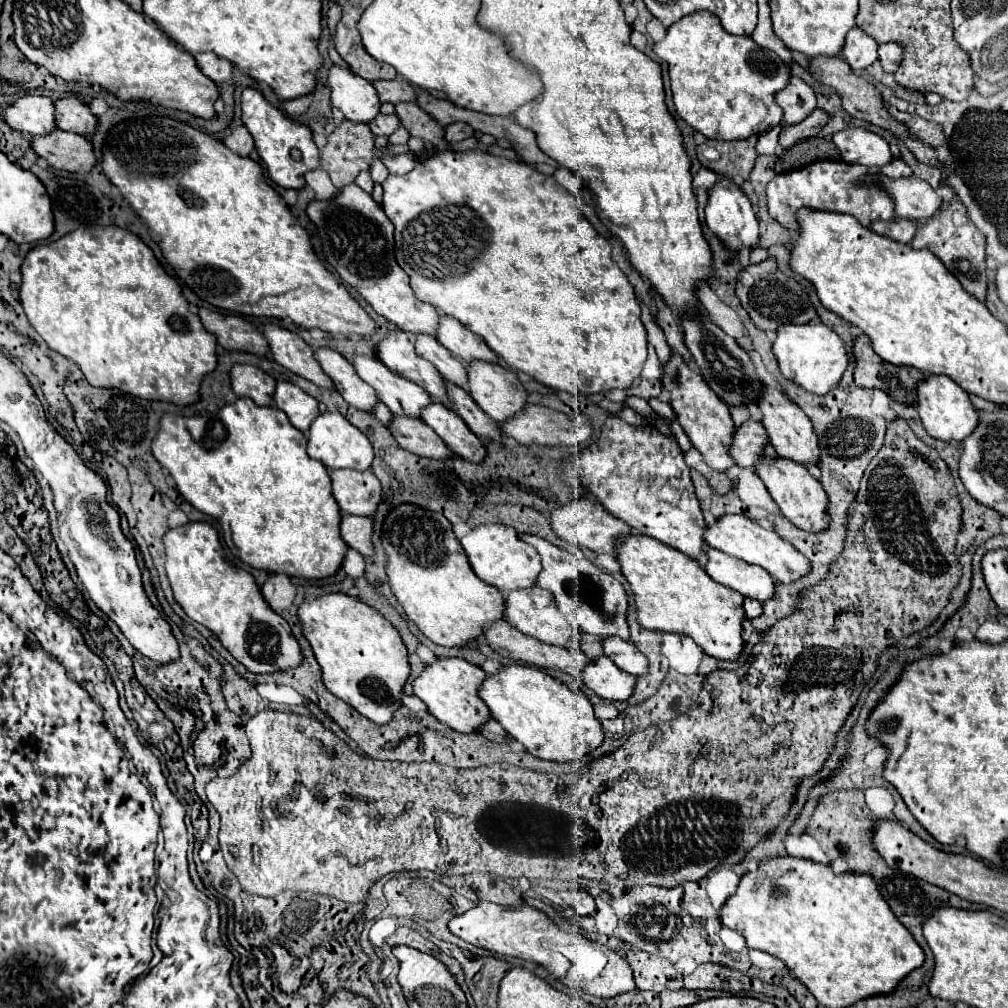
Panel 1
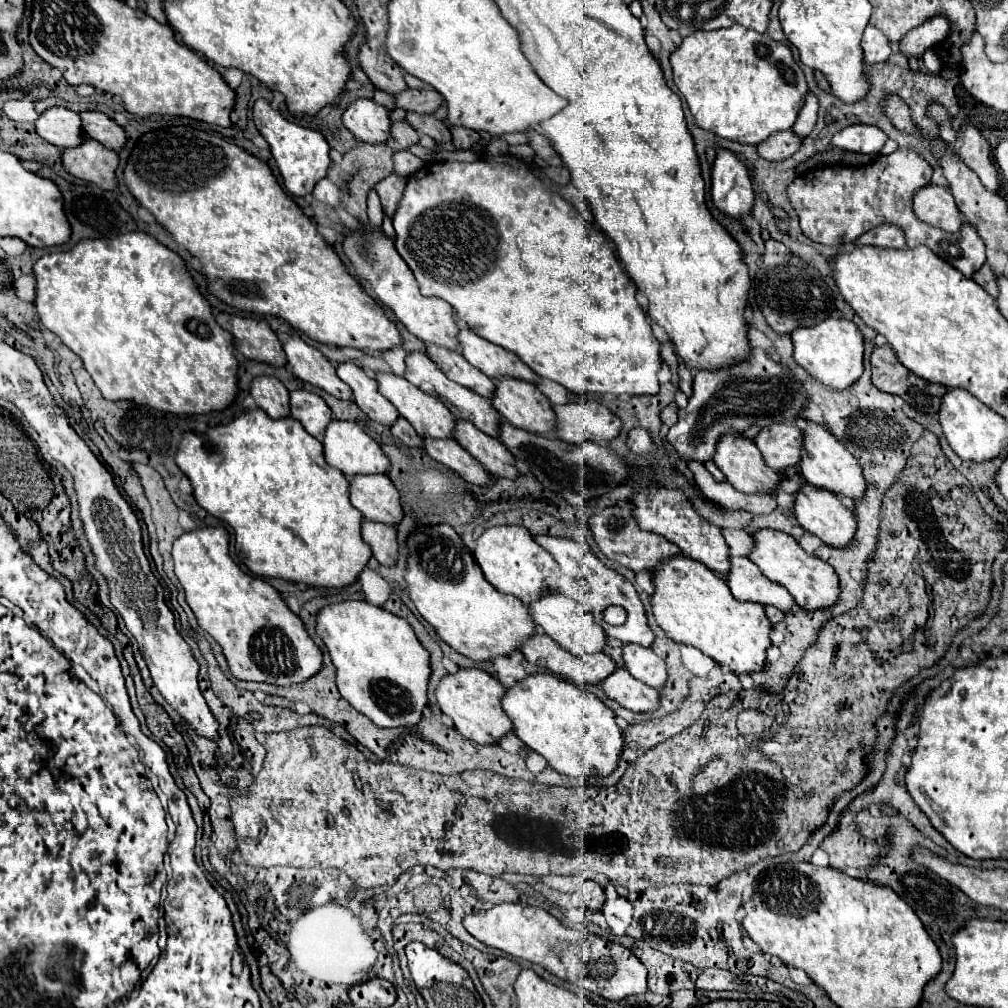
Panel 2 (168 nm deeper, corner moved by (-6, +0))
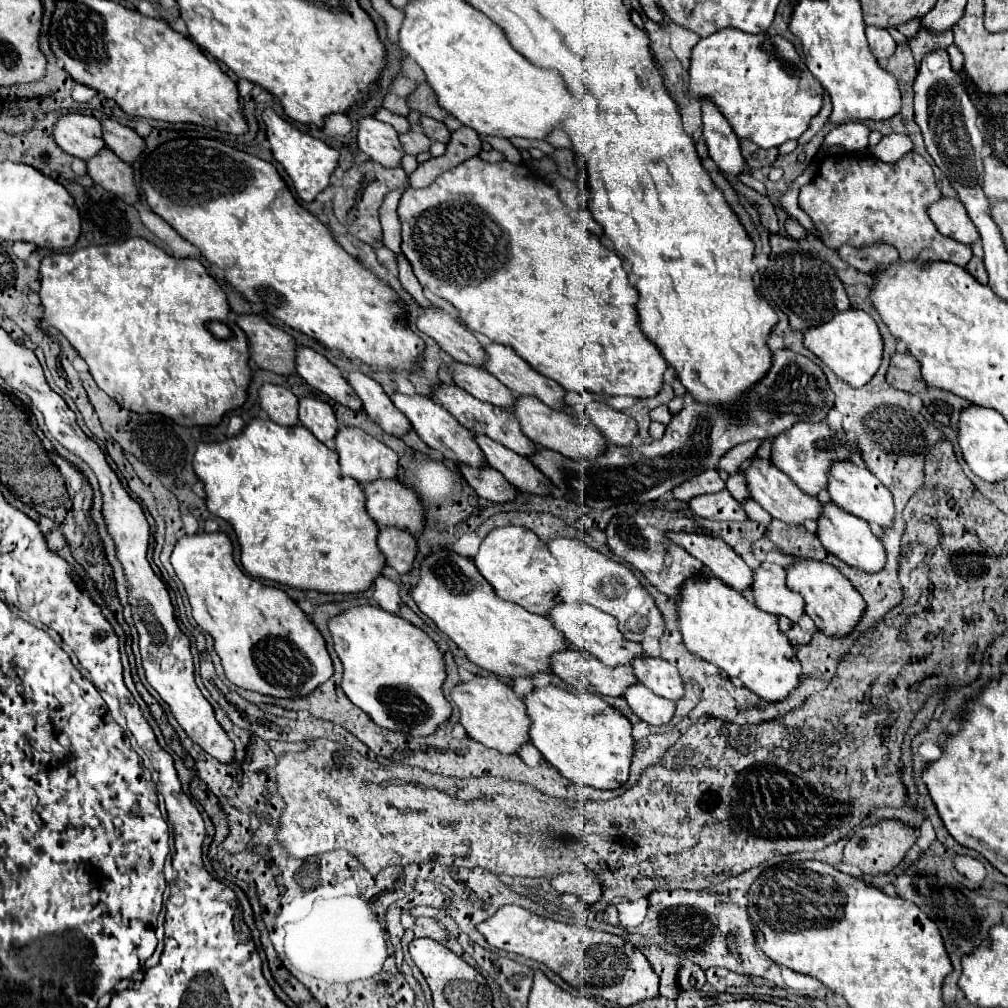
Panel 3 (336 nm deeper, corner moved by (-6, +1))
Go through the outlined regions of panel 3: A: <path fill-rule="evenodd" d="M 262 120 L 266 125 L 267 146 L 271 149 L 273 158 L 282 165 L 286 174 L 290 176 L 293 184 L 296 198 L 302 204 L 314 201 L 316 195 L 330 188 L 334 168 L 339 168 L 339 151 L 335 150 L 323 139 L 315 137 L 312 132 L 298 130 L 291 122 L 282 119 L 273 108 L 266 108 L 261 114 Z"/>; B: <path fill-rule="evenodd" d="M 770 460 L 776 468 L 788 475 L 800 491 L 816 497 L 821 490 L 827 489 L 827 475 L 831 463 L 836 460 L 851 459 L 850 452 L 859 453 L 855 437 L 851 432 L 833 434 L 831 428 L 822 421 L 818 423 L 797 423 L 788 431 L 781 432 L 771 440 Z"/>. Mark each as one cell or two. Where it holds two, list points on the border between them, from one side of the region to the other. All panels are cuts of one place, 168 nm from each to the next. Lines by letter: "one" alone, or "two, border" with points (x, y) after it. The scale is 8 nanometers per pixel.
A: one
B: one

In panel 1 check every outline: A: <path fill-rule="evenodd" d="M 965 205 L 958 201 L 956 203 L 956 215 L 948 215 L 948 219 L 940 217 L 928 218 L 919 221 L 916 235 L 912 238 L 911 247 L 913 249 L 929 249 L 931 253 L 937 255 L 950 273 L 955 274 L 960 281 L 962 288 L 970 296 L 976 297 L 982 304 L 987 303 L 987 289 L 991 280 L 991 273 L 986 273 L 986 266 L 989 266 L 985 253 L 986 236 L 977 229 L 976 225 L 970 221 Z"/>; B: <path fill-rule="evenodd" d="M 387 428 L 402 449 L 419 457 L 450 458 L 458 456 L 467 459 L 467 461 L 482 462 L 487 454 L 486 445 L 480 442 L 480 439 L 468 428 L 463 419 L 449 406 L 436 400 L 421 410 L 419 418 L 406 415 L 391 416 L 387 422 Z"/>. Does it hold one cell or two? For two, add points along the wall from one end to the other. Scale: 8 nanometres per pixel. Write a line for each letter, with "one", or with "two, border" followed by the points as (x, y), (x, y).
A: one
B: two, border (418, 418), (434, 431), (453, 455)

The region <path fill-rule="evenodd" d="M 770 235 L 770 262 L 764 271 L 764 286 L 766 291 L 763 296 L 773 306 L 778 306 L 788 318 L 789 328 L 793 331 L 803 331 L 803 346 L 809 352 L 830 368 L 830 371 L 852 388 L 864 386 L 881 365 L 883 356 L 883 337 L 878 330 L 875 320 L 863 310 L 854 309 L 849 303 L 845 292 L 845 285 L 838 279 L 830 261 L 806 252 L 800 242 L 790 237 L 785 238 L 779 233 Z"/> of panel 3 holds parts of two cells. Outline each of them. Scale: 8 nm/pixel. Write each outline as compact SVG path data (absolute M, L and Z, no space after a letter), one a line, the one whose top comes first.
M769 233L770 235L770 262L768 267L764 271L764 286L766 291L763 292L763 296L773 306L778 306L780 310L788 318L789 328L793 331L804 331L808 328L815 326L821 326L832 320L832 318L845 310L849 310L851 307L849 303L849 297L845 292L845 285L838 279L835 274L830 261L827 259L821 259L819 256L814 256L810 252L806 252L800 242L790 237L785 238L779 233Z
M850 307L836 314L832 320L821 326L803 331L803 346L830 368L830 371L852 388L864 386L881 365L883 337L875 320L863 310Z

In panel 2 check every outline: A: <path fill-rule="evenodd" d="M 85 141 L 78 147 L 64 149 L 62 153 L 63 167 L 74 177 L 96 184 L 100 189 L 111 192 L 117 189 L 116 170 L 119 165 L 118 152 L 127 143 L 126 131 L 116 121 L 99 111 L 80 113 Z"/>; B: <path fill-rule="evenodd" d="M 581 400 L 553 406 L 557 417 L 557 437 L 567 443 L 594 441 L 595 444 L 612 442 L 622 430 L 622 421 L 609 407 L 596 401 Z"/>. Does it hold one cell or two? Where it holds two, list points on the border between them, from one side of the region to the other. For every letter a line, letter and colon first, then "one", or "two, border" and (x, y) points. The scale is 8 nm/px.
A: two, border (86, 137), (91, 137), (117, 152)
B: one

